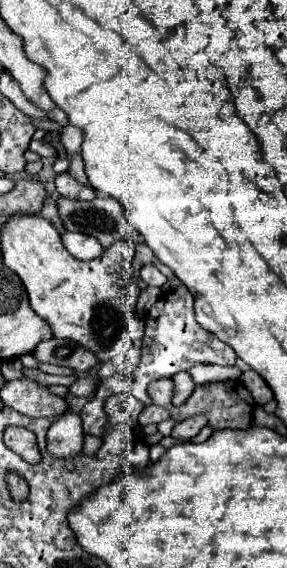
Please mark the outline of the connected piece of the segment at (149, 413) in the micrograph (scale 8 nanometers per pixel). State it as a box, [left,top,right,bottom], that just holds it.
[139,404,169,426]

